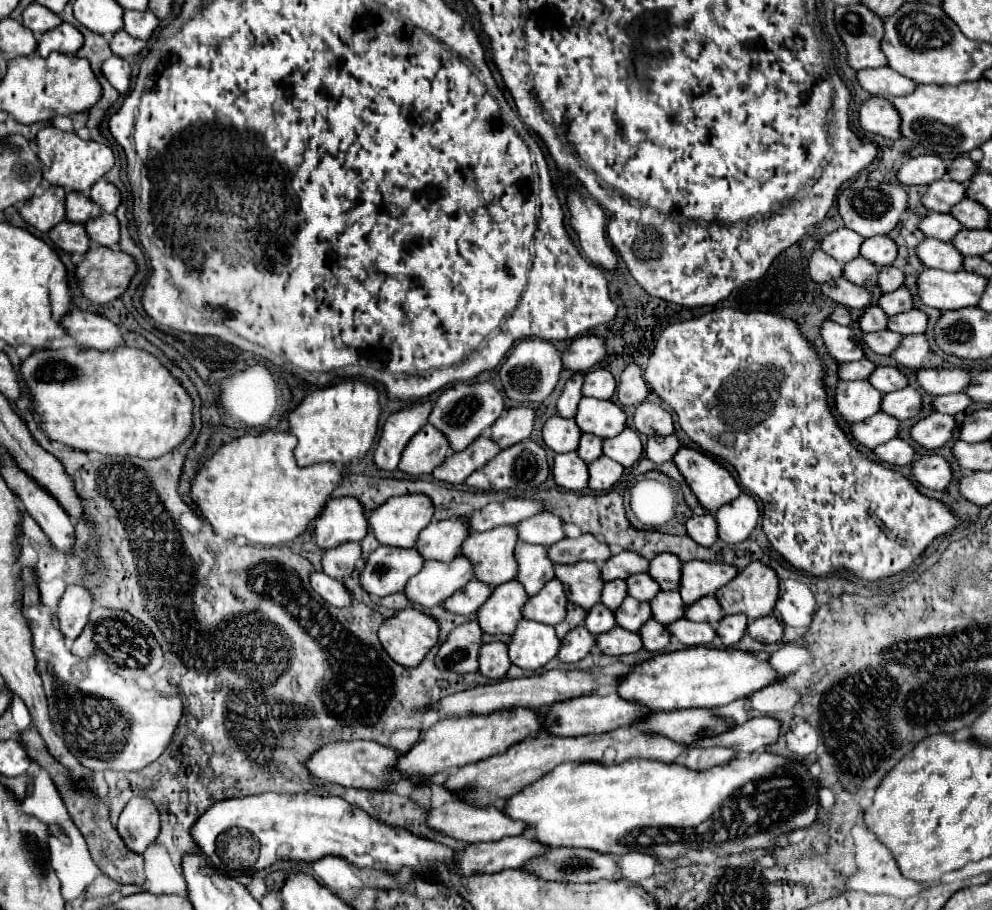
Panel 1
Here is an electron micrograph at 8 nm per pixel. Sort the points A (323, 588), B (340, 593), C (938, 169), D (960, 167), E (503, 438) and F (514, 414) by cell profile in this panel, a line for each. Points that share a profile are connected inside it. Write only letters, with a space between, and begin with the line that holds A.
A B
C
D
E F

